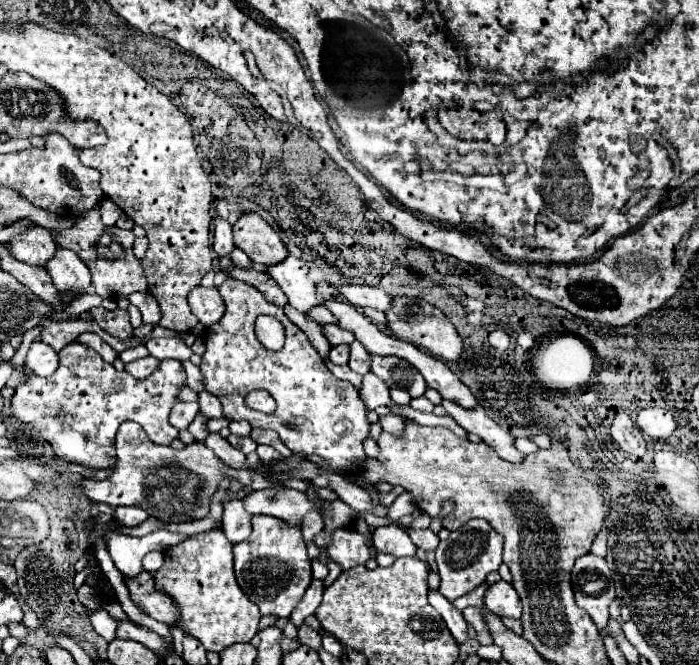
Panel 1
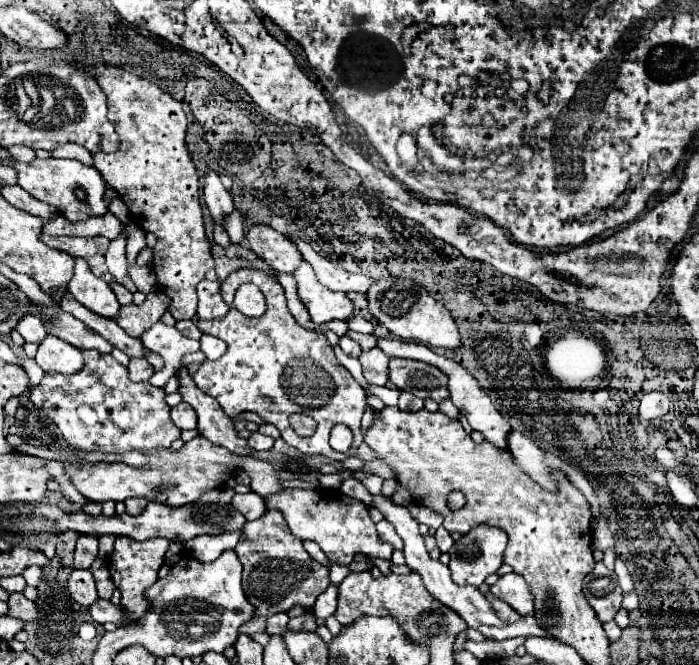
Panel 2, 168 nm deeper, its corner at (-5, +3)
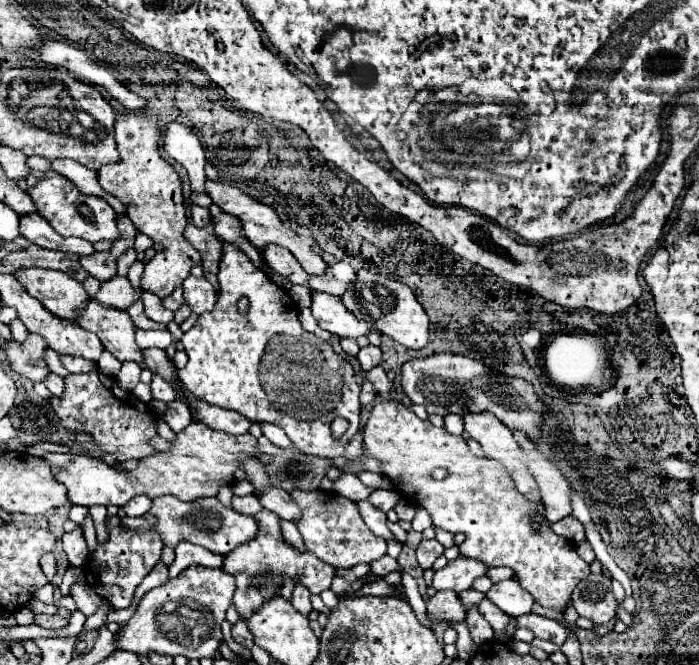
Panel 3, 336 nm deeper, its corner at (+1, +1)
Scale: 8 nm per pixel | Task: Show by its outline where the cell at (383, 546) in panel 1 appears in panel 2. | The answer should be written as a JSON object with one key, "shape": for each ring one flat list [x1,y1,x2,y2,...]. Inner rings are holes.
{"shape":[[382,520,380,524,376,524,376,528,378,528,378,536,382,542,390,544,392,548,402,548,402,538,394,532,394,526,390,522]]}

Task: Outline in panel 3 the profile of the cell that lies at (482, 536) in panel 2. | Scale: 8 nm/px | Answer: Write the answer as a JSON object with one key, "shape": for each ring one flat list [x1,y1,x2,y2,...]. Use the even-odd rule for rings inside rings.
{"shape":[[460,556,452,562,448,562,442,570,438,570,434,574,434,588,436,590,468,590,472,586,472,582,480,576,486,576,488,566,484,562]]}

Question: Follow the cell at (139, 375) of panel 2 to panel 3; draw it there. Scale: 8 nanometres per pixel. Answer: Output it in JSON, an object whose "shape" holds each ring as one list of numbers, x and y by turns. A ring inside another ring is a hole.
{"shape":[[126,362,126,364,122,364,122,368,120,368,118,376,116,376,118,386,120,386,122,390,132,392,134,386,140,382,140,372,142,372,140,366,136,366,134,362]]}

